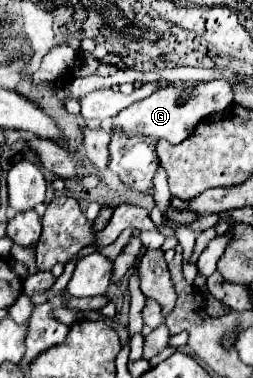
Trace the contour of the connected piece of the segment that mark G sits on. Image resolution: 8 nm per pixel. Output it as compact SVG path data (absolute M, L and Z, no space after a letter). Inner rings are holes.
M222 79L220 81L194 83L192 87L188 85L186 89L170 83L170 85L164 85L162 89L158 89L156 93L152 93L150 97L130 105L120 115L116 115L112 129L122 129L128 135L148 135L148 137L156 137L156 139L164 137L172 145L178 145L190 137L192 127L196 127L196 123L200 119L204 119L206 115L212 115L212 113L222 113L232 103L234 103L232 85L228 81L222 81ZM182 95L184 95L184 101L178 103L178 99Z

